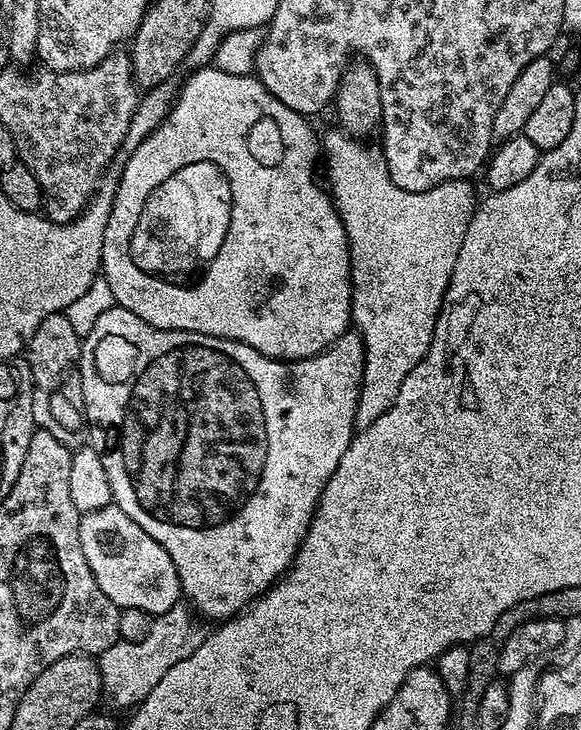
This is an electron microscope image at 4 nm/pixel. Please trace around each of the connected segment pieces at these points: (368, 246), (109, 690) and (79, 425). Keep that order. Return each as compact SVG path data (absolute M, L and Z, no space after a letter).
M343 130L335 131L328 132L325 136L322 136L322 148L323 151L324 148L328 151L329 185L327 184L327 187L330 189L332 202L336 206L336 212L339 214L348 235L348 258L352 262L351 323L354 325L355 331L359 332L360 337L364 340L364 377L362 378L362 386L356 403L356 428L362 429L370 426L370 422L374 422L374 418L382 418L382 414L386 414L386 410L390 410L390 406L398 398L398 390L402 390L402 382L406 382L406 378L412 373L414 366L418 366L420 359L427 354L428 347L432 344L434 326L444 301L444 295L448 289L448 283L452 280L456 255L462 246L462 238L466 234L473 212L476 211L478 200L477 197L472 197L472 188L468 185L471 183L467 179L451 180L445 184L434 186L425 192L402 190L398 186L394 186L394 182L388 173L388 163L384 161L384 153L379 147L371 148L368 142L355 136L350 136Z
M181 602L163 612L161 616L155 617L153 625L150 626L150 634L144 641L117 640L98 656L103 695L107 699L109 696L120 708L131 709L139 705L146 698L146 694L150 694L150 690L154 690L154 686L162 682L162 674L166 674L170 666L178 666L182 658L190 658L190 654L194 654L194 650L202 646L206 635L206 628L203 626L205 627L197 613L190 610L187 603Z
M55 312L46 318L42 318L42 322L38 326L38 330L34 330L34 334L29 338L26 345L26 359L30 366L30 374L32 375L32 413L34 414L34 422L36 428L46 434L54 434L54 438L58 438L58 442L62 442L67 448L73 450L79 449L80 443L86 440L86 417L84 415L84 395L82 394L82 374L80 373L80 345L82 337L74 330L74 326L70 326L70 318L64 312Z

